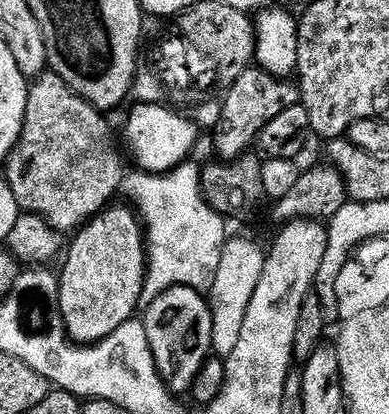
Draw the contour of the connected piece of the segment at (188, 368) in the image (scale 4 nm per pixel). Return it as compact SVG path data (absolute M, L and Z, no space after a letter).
M177 285L149 305L144 311L144 324L158 374L171 393L183 395L193 387L206 356L211 356L214 348L209 300L199 290Z

